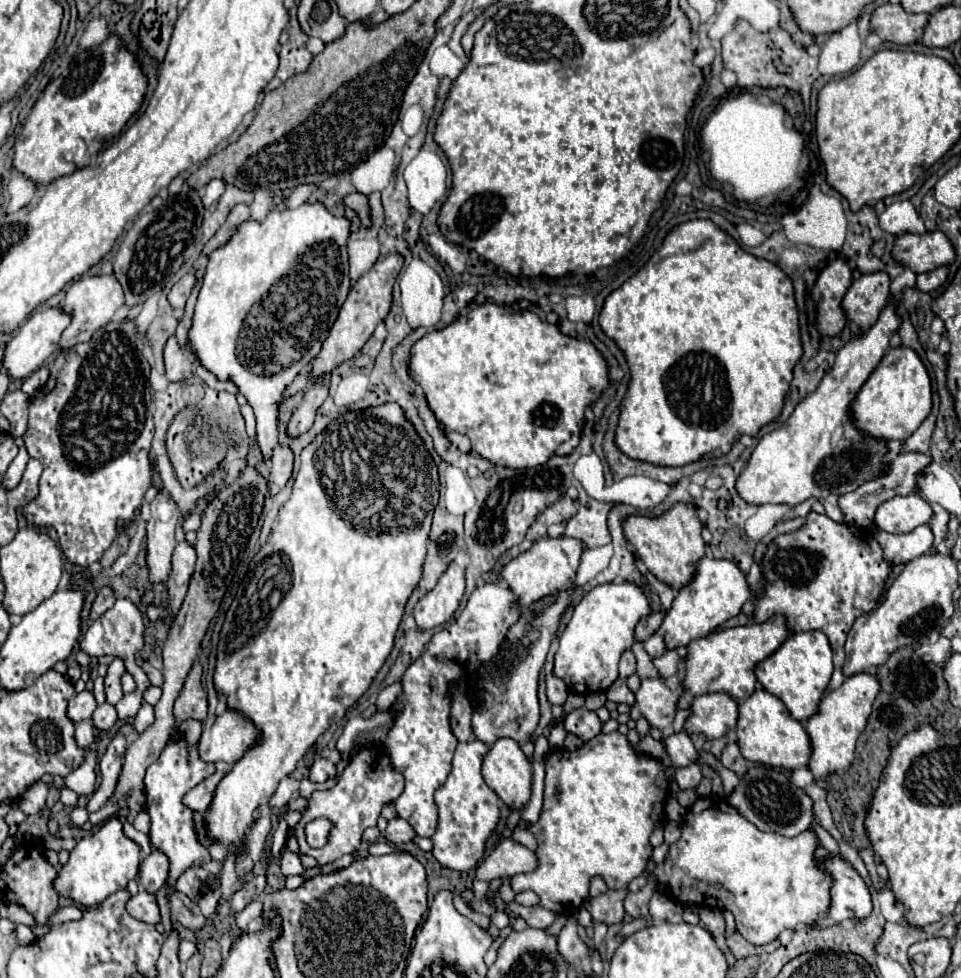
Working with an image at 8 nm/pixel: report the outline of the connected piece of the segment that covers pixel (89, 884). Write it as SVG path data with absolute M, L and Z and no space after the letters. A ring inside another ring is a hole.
M110 818L100 826L98 832L78 840L76 848L70 852L68 864L60 868L54 888L62 896L68 896L84 906L98 906L110 894L124 890L130 880L136 880L142 860L140 852L142 848L138 848L138 844L124 834L122 822L118 818Z

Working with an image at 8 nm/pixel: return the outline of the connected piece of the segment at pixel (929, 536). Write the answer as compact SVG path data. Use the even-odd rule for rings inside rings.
M918 526L910 534L900 534L900 536L878 530L876 540L884 550L884 560L896 566L896 564L908 564L910 560L930 552L934 534L930 532L928 526Z

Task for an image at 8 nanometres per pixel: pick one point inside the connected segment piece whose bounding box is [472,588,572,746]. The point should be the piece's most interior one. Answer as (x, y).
(509, 683)

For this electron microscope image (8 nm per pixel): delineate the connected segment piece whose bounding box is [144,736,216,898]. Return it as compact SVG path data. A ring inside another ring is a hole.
M182 736L174 738L166 744L160 758L148 766L144 776L144 788L146 788L146 810L150 814L150 842L154 848L164 852L170 858L170 874L168 874L168 898L170 892L174 892L174 880L186 872L186 868L198 868L198 864L206 864L210 858L210 852L206 846L198 842L196 830L194 830L194 812L182 804L182 796L200 784L206 776L212 776L216 772L214 764L206 764L198 756L196 744L188 744Z

